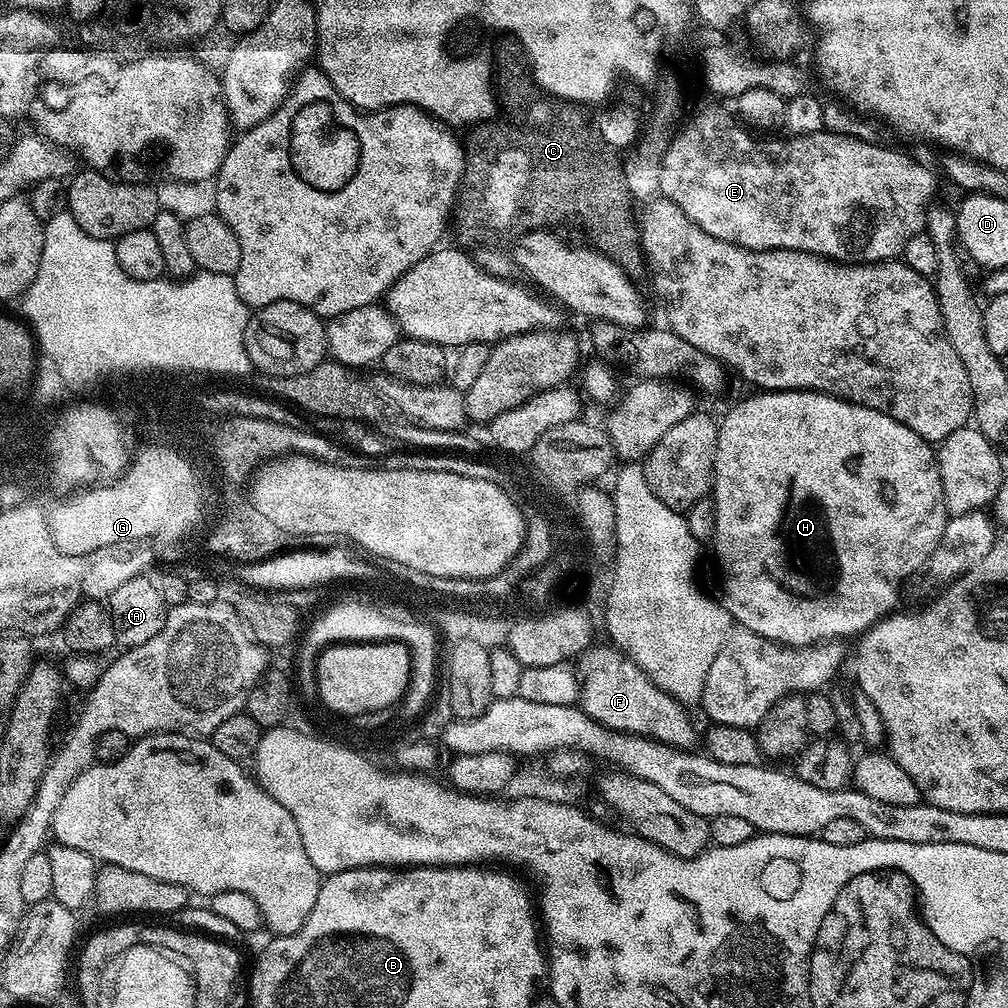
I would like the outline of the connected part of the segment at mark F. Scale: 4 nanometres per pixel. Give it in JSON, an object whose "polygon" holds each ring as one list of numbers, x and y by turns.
{"polygon":[[607,646,608,648,596,647,589,647,581,652,578,657,578,663,580,663,580,668,578,667,578,679,580,681,580,699,578,704,579,707,583,708,585,714,597,720,602,726,612,728,615,732,626,732,629,736,644,736,679,750,695,749,693,747,696,744,696,728,692,725,691,718,688,717,689,709,683,704,679,704,670,694,663,692,619,648,615,646]]}

